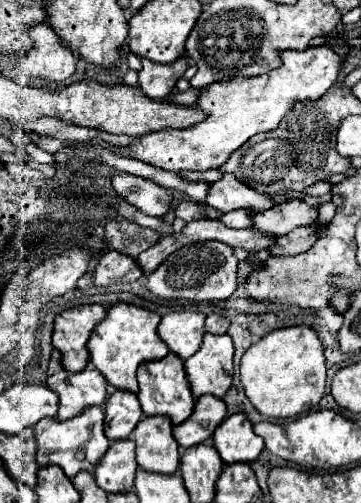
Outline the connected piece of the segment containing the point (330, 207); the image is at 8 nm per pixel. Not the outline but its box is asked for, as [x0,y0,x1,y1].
[317,202,336,225]

